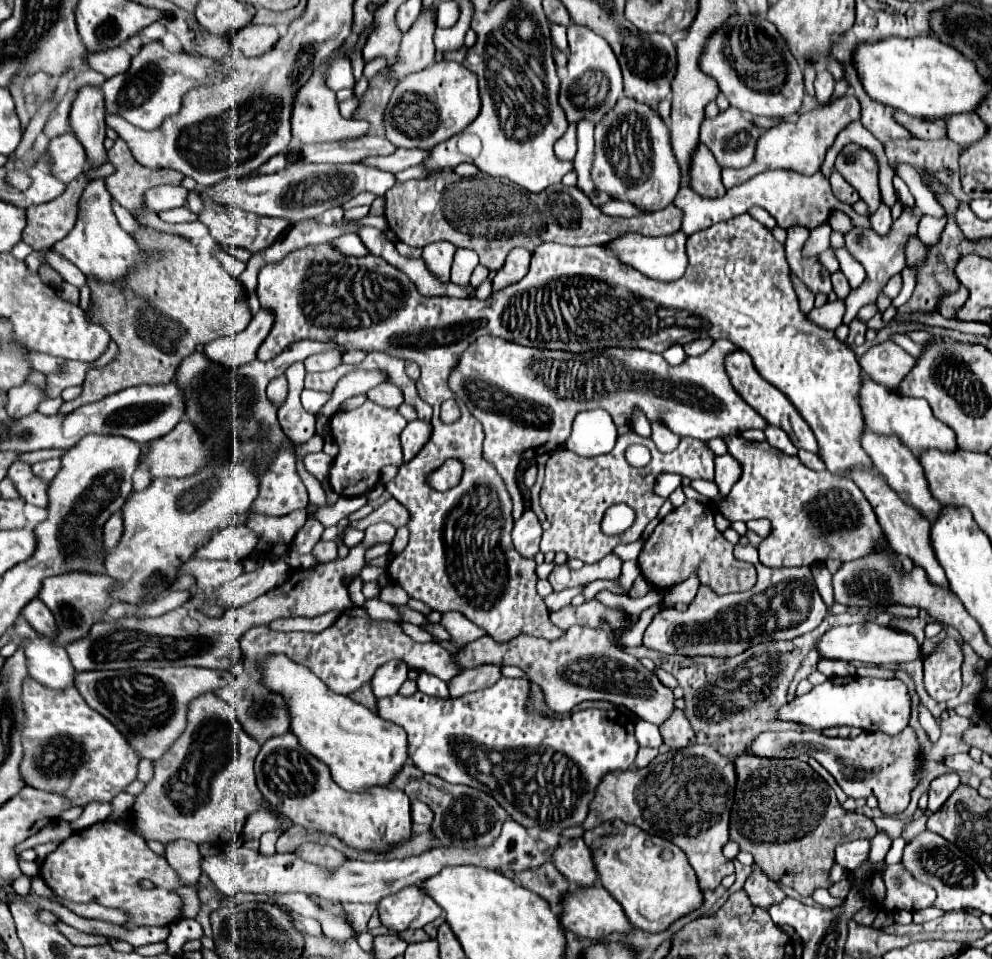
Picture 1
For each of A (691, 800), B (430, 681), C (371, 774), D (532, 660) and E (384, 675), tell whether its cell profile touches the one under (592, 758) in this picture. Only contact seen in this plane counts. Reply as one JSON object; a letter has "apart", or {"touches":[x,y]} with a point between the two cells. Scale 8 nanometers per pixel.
{"A":{"touches":[597,788]},"B":{"touches":[432,695]},"C":{"touches":[401,727]},"D":{"touches":[628,711]},"E":{"touches":[387,696]}}

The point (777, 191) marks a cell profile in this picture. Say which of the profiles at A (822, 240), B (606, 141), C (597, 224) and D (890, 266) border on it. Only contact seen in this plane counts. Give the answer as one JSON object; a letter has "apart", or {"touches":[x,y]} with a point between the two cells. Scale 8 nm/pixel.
{"A":{"touches":[818,224]},"B":{"touches":[676,193]},"C":{"touches":[680,215]},"D":{"touches":[860,225]}}

